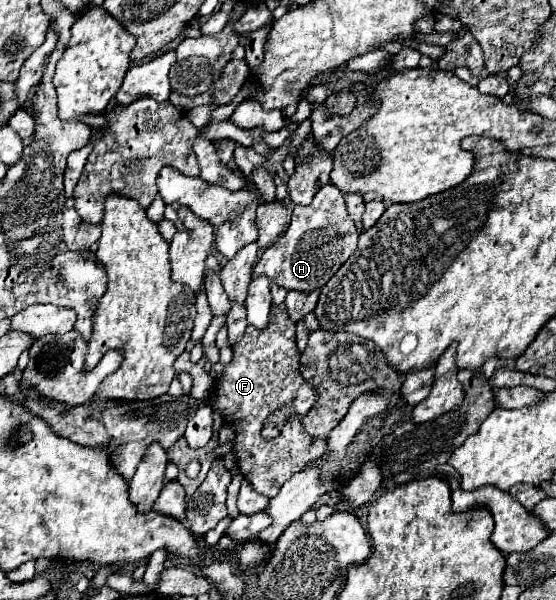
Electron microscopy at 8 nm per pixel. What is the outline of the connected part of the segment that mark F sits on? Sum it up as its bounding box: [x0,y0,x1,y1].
[167,306,325,498]

